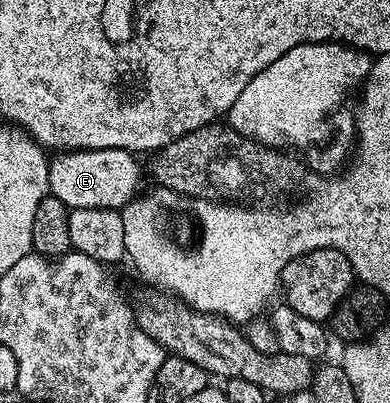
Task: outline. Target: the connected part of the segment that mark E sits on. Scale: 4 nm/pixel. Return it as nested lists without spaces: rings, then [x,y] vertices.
[[[118,148],[70,150],[57,153],[49,161],[50,194],[60,199],[67,209],[98,208],[120,210],[137,195],[138,184],[142,176],[137,158],[131,151]]]

